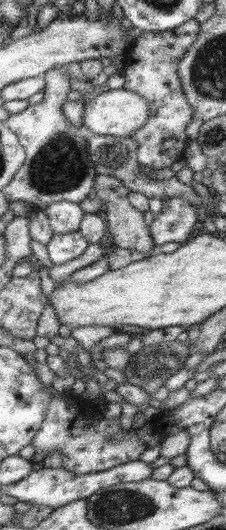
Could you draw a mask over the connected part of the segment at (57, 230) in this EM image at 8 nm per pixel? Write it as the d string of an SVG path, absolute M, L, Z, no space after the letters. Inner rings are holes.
M56 201L48 203L44 209L53 235L64 235L72 231L78 231L83 212L78 204L69 201Z

